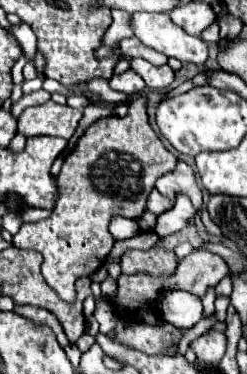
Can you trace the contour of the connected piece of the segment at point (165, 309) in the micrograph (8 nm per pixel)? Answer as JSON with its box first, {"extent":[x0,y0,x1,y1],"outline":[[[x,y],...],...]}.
{"extent":[158,291,202,330],"outline":[[[187,291],[164,292],[158,299],[158,310],[164,320],[186,330],[202,318],[202,302]]]}

